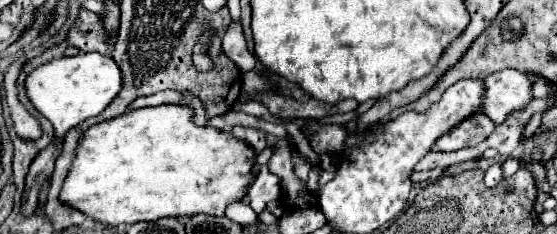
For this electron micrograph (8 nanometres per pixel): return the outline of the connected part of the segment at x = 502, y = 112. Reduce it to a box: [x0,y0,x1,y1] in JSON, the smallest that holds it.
[484,70,532,124]

